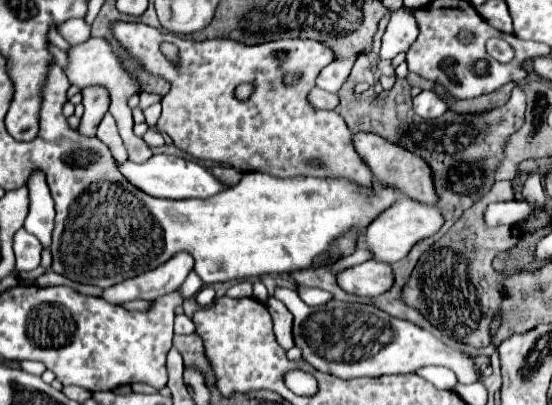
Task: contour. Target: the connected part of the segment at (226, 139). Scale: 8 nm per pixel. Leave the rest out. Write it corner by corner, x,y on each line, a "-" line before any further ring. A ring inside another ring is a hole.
113,23
115,39
129,49
133,57
137,57
145,71
153,75
161,75
171,83
171,91
163,97
163,113
157,121
157,131
167,133
175,147
189,153
197,160
209,160
215,163
227,163
243,173
247,171
263,172
273,177
289,178
296,176
313,177
349,177
361,185
369,185
373,181
371,169
359,157
353,147
353,133
349,131
343,117
335,111
313,111
309,107
307,95
315,87
315,79
319,71
333,61
333,51
317,41
307,39
281,39
269,41
261,45
245,45
233,39
207,39
207,41
193,41
183,39
173,33
163,33
155,27
143,23
-
169,41
177,45
179,55
177,63
169,61
161,53
161,43
-
299,71
301,83
295,87
283,85
283,75
-
241,83
255,83
257,91
245,103
235,99
235,87
-
311,159
319,159
315,165

